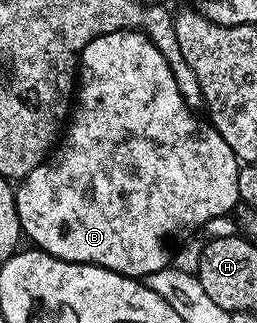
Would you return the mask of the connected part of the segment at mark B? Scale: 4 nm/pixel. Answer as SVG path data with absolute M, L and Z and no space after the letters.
M122 31L99 35L81 53L79 62L79 84L75 89L75 108L67 121L67 128L60 138L59 144L52 150L35 171L31 171L16 186L17 214L21 224L21 232L29 237L36 248L58 257L64 261L78 261L84 265L101 265L116 273L124 273L127 277L144 278L146 273L154 273L170 264L169 252L173 249L173 240L189 233L192 229L200 230L213 216L232 214L236 210L241 196L237 182L239 162L237 156L223 143L223 135L215 131L213 126L197 118L198 114L189 108L183 99L179 87L175 83L175 75L171 75L171 67L167 59L163 59L163 51L147 39L140 31Z

